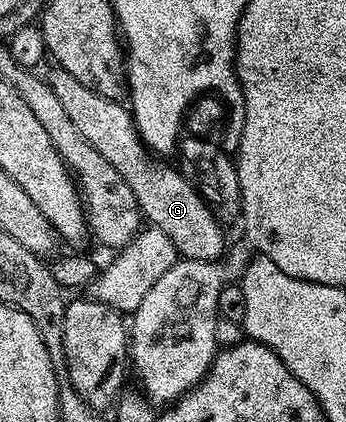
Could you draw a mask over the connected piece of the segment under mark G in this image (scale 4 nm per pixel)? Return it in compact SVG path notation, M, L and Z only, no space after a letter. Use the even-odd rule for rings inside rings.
M57 67L51 70L51 73L45 74L45 78L57 101L72 118L72 124L80 130L80 135L84 135L84 139L92 143L92 147L96 147L96 151L100 151L100 155L104 155L104 159L108 159L108 163L120 171L120 175L124 175L128 187L132 187L136 195L143 218L172 239L179 258L188 261L219 260L226 249L223 222L216 219L214 210L194 190L194 184L187 181L175 166L173 169L162 162L165 160L151 156L138 128L134 126L129 108L122 101L113 101L84 87L84 83L68 75L68 71Z

